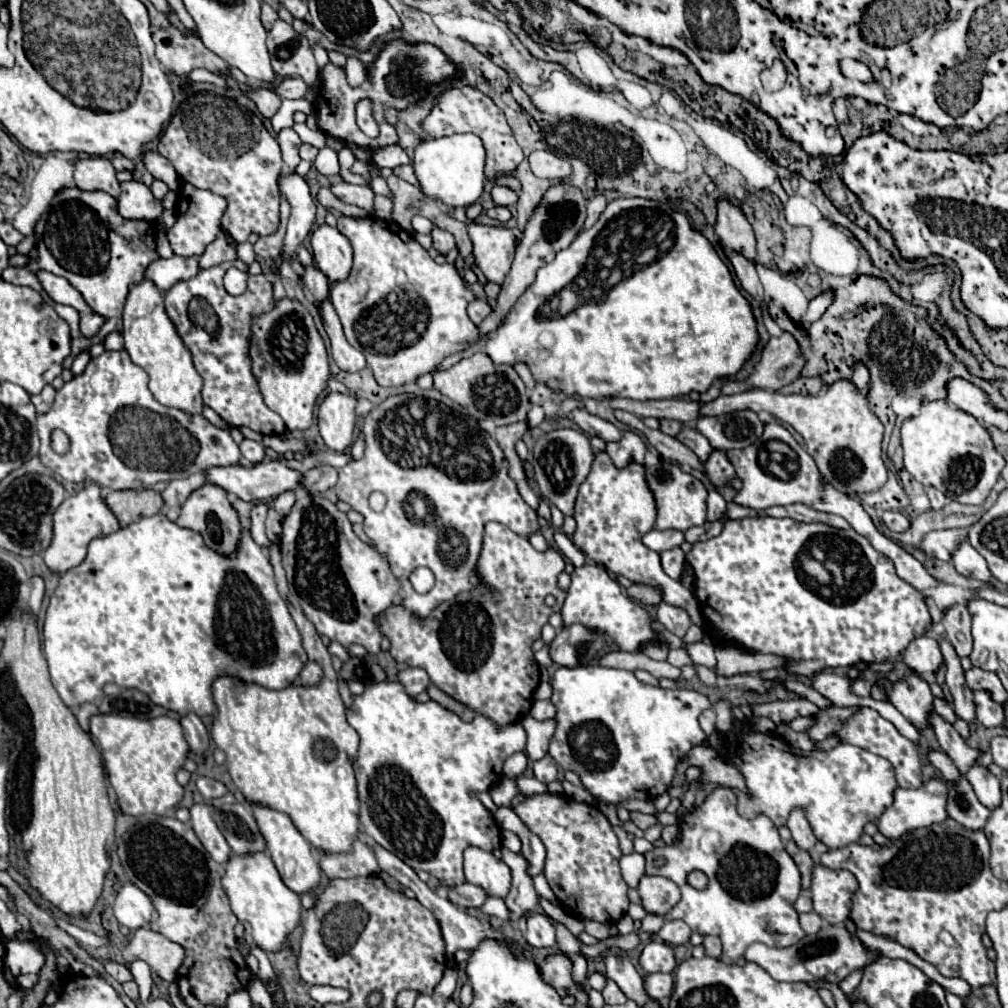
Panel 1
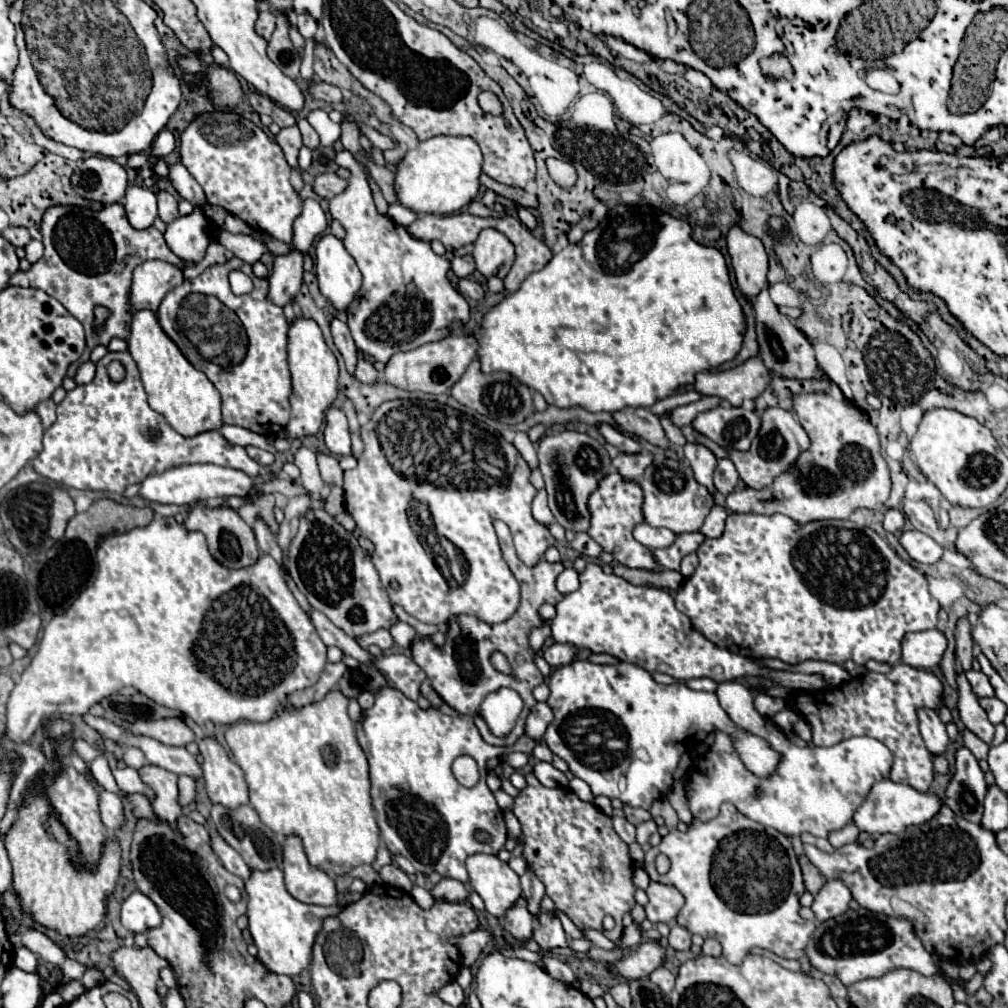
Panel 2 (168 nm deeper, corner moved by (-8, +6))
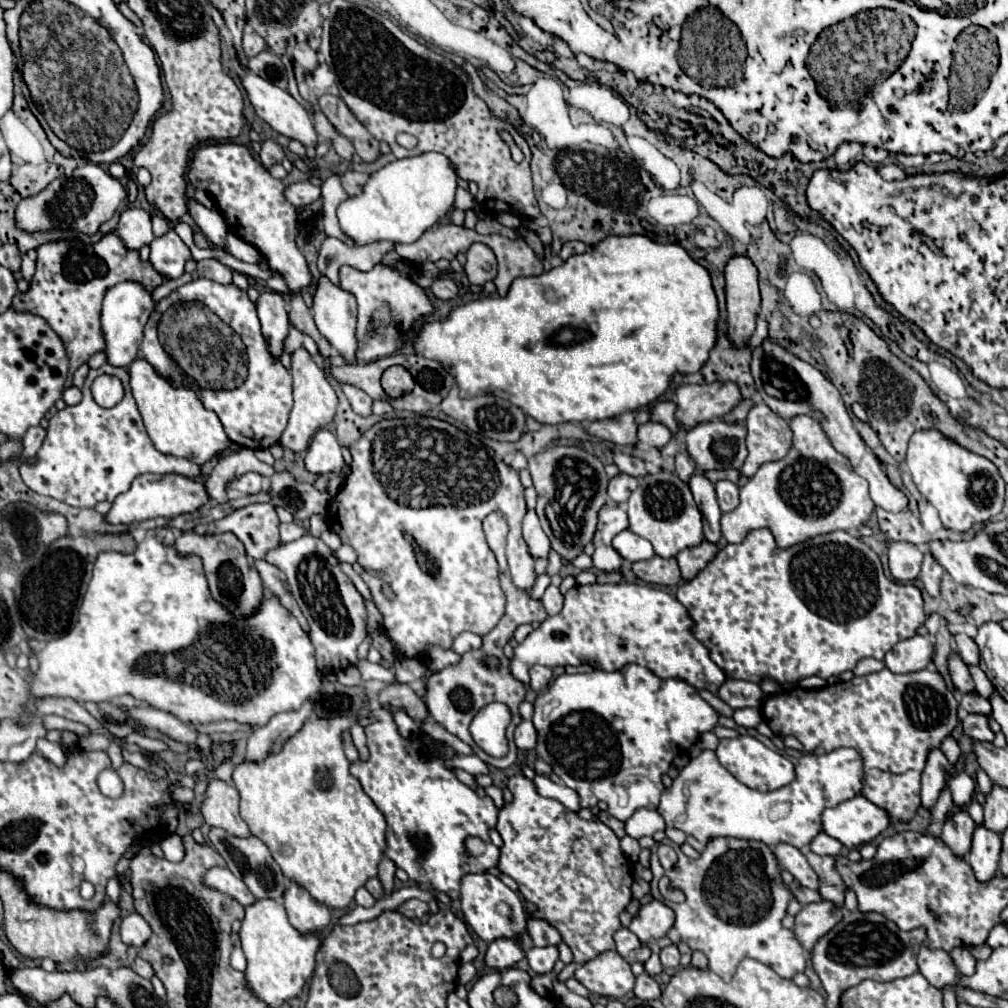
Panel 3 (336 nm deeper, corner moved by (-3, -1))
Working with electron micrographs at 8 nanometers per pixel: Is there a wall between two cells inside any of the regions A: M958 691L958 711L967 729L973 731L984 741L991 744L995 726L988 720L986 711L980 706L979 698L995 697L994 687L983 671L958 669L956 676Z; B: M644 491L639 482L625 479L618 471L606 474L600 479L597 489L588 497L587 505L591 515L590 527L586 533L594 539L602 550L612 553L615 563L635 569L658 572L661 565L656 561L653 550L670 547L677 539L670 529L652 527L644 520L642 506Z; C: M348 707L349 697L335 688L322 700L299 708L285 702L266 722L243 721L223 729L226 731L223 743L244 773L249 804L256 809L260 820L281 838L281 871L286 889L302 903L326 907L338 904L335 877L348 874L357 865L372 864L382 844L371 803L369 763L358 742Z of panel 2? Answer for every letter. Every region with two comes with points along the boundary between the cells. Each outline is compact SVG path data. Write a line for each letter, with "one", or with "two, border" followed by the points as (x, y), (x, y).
A: two, border (965, 672), (965, 677), (971, 689), (979, 697)
B: two, border (645, 522), (638, 524), (633, 529), (632, 534), (638, 541), (652, 550)
C: two, border (280, 837), (290, 833), (296, 834), (301, 839), (309, 862), (334, 877)

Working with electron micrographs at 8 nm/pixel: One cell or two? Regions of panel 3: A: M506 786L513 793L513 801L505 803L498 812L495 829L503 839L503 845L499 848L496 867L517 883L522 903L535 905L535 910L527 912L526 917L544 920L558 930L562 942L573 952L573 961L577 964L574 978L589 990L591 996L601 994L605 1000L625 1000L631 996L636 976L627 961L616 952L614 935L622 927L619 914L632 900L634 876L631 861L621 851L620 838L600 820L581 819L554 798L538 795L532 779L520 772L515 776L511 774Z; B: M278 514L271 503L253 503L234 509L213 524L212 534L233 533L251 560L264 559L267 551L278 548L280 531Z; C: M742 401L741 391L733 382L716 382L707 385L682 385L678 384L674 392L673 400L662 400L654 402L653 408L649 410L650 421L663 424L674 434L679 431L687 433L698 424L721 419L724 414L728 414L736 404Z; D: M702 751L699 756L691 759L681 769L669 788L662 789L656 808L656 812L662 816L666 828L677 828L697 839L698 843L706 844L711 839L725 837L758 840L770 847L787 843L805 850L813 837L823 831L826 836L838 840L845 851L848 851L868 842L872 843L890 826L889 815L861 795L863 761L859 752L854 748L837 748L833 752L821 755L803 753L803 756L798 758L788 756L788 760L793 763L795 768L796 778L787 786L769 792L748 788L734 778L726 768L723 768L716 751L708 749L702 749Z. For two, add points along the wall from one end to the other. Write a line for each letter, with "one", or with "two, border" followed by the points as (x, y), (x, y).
A: two, border (615, 949), (607, 949), (577, 965)
B: one
C: two, border (673, 399), (676, 406), (673, 420), (678, 430)
D: two, border (860, 793), (827, 807), (818, 817), (821, 830)

